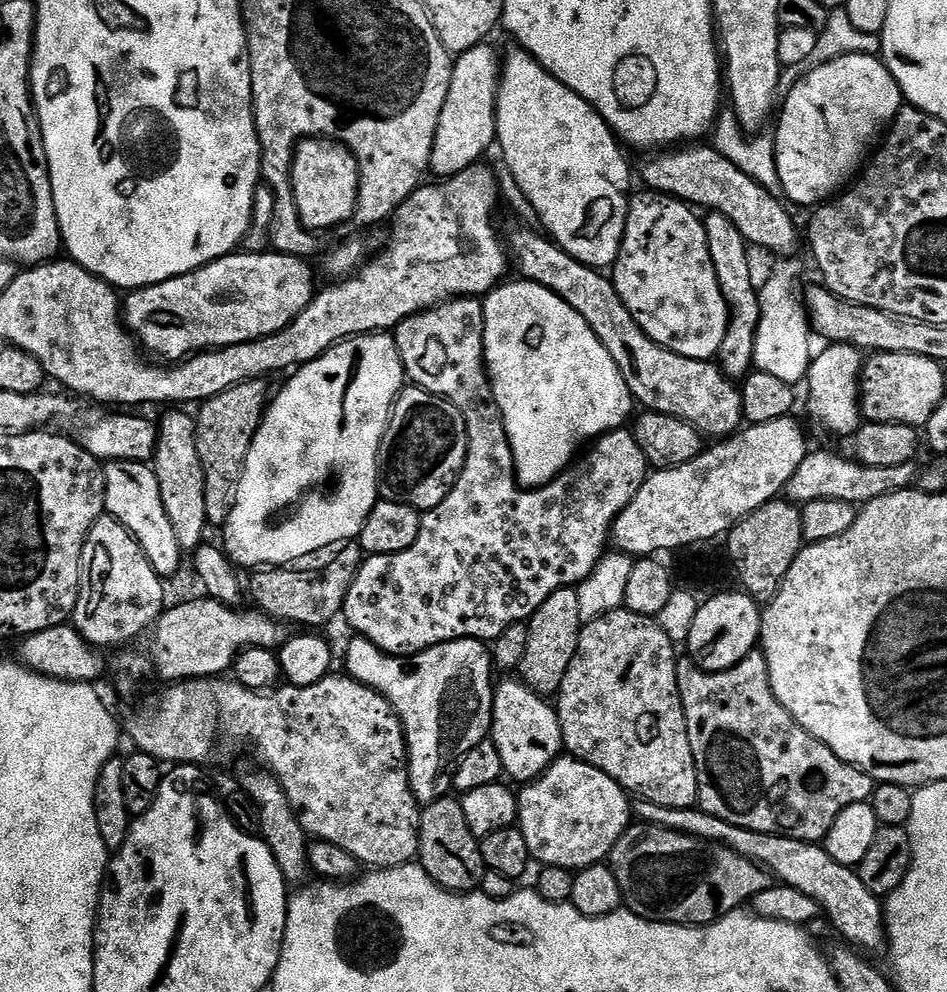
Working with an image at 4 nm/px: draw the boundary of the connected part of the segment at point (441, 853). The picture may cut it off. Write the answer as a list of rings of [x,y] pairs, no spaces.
[[[445,798],[423,805],[418,863],[430,879],[447,892],[472,894],[479,889],[486,871],[484,859],[478,837],[472,833],[470,826],[466,826],[466,814],[462,814],[459,799]]]

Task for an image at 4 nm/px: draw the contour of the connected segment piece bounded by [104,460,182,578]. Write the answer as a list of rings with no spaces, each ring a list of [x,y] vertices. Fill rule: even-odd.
[[[113,460],[104,464],[104,507],[107,515],[114,517],[138,541],[159,576],[169,578],[179,570],[182,549],[174,538],[170,518],[166,518],[166,506],[162,506],[156,473],[147,463]]]

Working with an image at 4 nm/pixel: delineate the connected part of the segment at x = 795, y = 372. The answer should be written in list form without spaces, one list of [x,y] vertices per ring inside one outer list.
[[[780,264],[768,276],[768,281],[759,285],[760,321],[754,342],[755,371],[774,374],[774,378],[782,378],[782,382],[793,386],[799,385],[808,375],[808,366],[814,355],[808,349],[810,337],[810,321],[807,311],[799,299],[795,288],[800,272],[792,264]]]

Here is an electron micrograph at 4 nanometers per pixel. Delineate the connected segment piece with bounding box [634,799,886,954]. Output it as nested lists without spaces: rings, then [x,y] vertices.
[[[637,799],[634,812],[645,824],[657,824],[670,830],[685,832],[694,838],[724,844],[728,848],[733,848],[738,854],[750,858],[754,863],[767,868],[779,883],[794,886],[794,890],[802,890],[806,898],[814,898],[814,902],[822,909],[823,915],[825,917],[828,915],[829,922],[848,939],[845,941],[849,945],[868,954],[878,951],[879,948],[881,951],[885,947],[885,905],[881,897],[866,890],[866,885],[862,883],[860,873],[855,867],[830,858],[828,851],[819,843],[811,844],[805,840],[771,836],[739,828],[722,818],[714,818],[709,812],[696,806],[667,808],[649,800]]]

